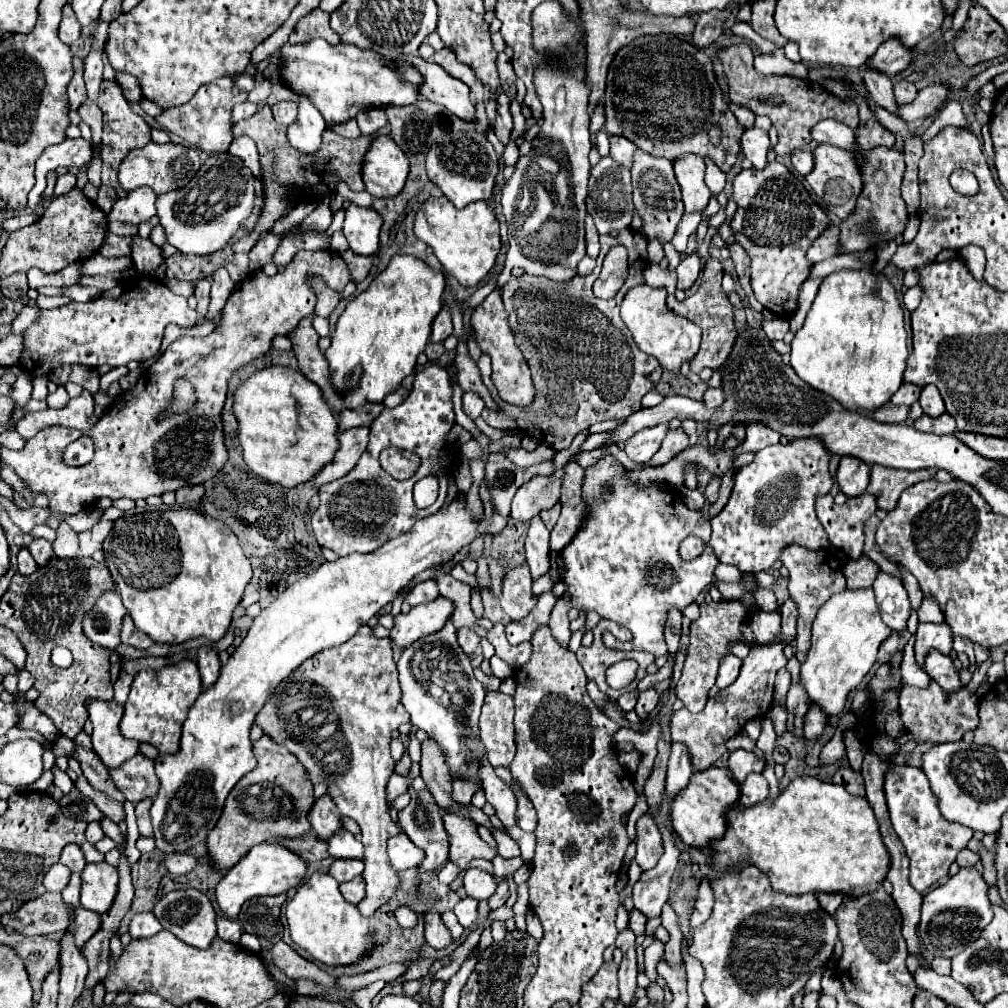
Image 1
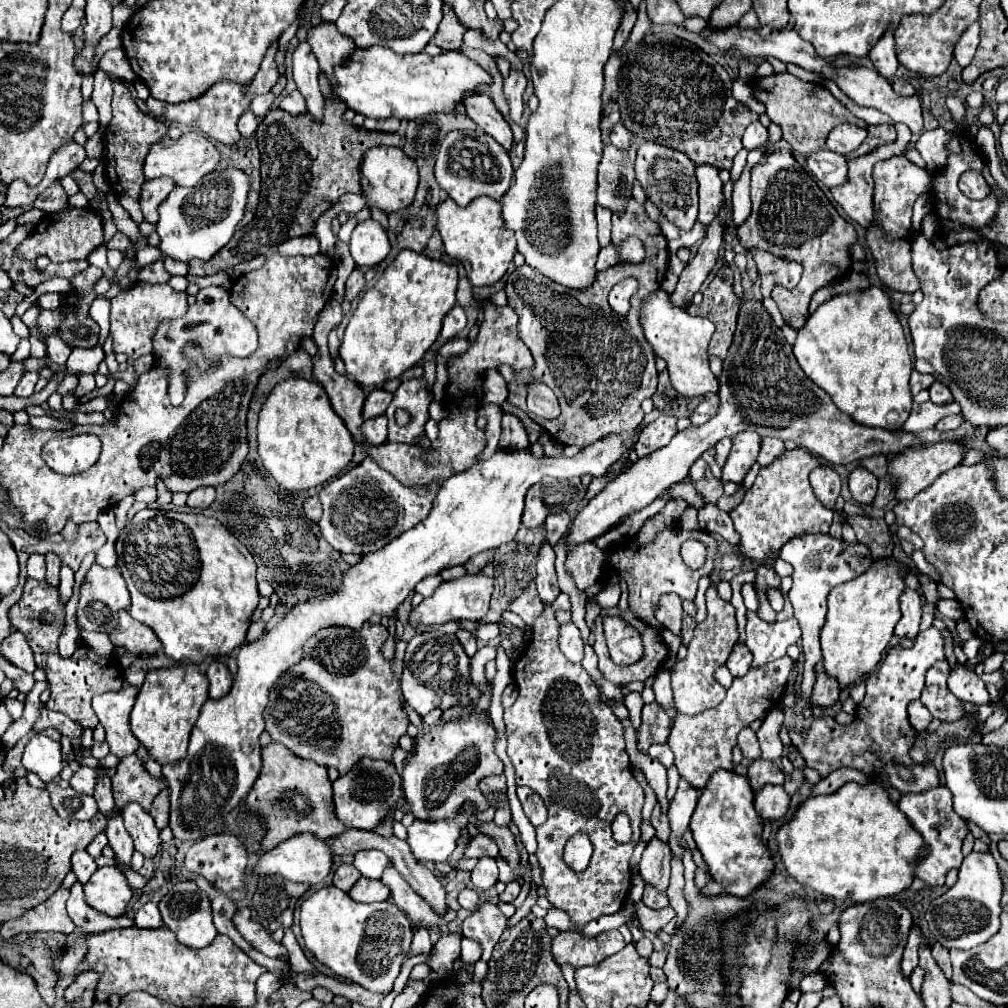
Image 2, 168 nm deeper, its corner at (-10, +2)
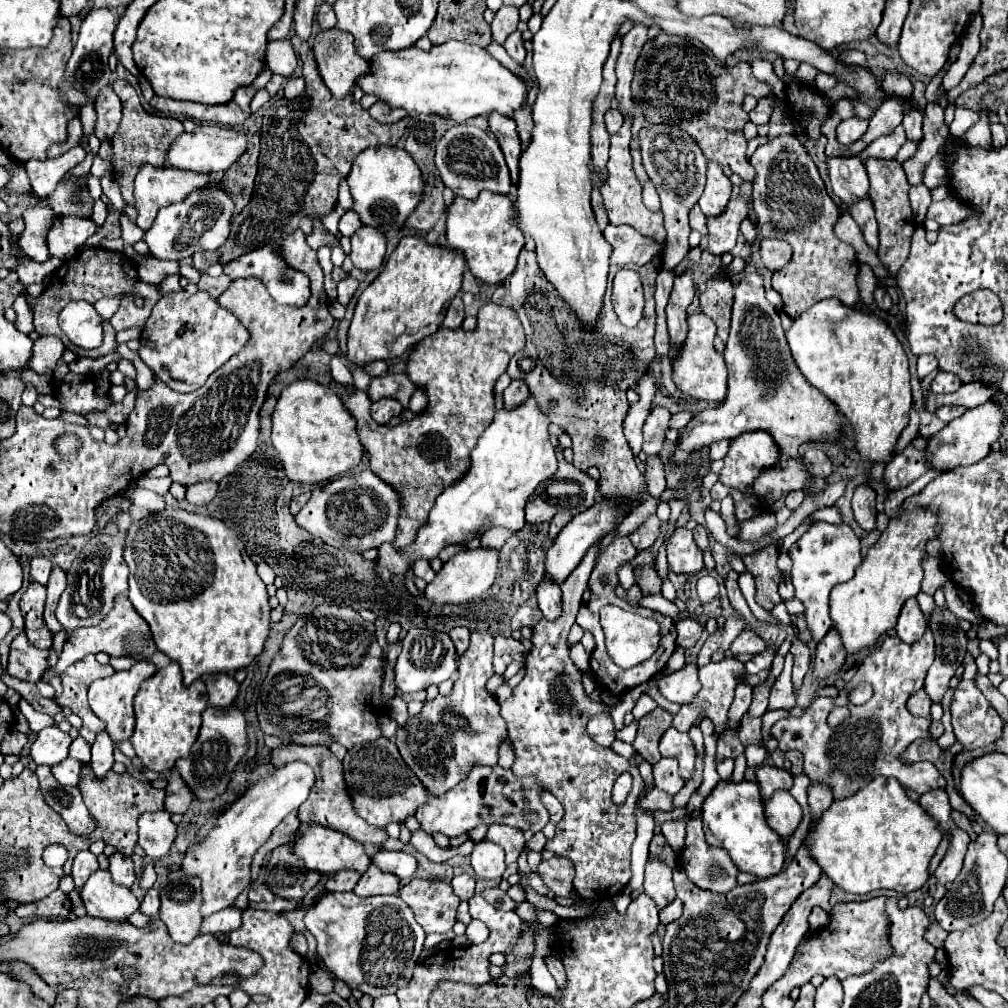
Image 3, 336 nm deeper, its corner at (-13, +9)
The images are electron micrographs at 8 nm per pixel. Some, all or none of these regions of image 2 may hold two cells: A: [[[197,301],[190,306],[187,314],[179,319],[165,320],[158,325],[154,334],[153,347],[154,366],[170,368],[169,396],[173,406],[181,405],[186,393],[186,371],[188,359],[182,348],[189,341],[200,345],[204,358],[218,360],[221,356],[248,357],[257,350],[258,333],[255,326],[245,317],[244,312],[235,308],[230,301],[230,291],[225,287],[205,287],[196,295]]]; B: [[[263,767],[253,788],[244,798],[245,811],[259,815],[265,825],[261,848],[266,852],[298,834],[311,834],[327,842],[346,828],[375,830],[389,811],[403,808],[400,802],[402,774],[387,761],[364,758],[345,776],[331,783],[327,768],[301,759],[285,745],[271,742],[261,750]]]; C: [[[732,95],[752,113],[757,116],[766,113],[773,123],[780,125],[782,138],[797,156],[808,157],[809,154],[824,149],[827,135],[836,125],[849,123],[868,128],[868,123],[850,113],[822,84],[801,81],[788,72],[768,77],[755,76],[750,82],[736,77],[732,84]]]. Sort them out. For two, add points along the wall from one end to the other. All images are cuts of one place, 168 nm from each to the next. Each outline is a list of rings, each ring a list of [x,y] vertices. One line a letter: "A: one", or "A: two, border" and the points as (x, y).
A: one
B: two, border (332, 783), (331, 798), (334, 815), (346, 827)
C: two, border (750, 82), (752, 95), (765, 108), (766, 112)

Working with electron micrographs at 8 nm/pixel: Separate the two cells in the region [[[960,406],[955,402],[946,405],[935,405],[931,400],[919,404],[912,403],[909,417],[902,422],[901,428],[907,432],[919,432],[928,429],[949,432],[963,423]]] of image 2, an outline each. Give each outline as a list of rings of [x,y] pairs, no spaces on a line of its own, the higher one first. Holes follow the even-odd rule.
[[[931,400],[919,404],[912,403],[912,409],[909,417],[902,422],[901,428],[907,432],[919,432],[928,429],[934,429],[935,424],[945,416],[961,414],[960,406],[955,402],[946,405],[935,405]]]
[[[953,414],[949,416],[943,417],[943,419],[939,420],[937,424],[935,424],[935,429],[937,431],[949,432],[957,429],[963,423],[963,416],[960,414]]]

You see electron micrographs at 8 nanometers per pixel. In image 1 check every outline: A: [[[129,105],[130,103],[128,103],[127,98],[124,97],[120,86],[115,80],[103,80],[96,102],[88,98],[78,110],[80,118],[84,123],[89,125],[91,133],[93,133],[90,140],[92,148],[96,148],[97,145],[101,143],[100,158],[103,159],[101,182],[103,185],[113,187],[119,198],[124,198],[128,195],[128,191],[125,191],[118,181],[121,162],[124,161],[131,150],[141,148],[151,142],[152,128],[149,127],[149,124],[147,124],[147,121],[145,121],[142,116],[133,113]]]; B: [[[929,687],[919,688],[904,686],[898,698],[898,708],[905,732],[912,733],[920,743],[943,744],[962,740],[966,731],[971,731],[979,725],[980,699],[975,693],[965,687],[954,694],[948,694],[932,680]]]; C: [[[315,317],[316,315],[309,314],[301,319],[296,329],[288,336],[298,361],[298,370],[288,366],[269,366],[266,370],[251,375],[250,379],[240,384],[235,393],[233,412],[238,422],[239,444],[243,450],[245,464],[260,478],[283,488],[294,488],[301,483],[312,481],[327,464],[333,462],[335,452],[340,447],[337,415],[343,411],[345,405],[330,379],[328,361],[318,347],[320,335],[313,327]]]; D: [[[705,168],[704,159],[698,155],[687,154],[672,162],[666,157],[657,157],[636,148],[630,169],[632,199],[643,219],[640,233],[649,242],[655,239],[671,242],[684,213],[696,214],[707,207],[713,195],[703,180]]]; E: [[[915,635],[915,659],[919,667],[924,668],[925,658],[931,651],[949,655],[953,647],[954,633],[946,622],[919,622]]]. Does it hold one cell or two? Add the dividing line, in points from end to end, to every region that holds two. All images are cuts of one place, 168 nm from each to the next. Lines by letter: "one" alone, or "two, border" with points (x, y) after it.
A: two, border (96, 102), (101, 112), (100, 142)
B: one
C: two, border (298, 369), (318, 386), (328, 407), (336, 415)
D: two, border (673, 162), (673, 172), (679, 185), (684, 212)
E: one

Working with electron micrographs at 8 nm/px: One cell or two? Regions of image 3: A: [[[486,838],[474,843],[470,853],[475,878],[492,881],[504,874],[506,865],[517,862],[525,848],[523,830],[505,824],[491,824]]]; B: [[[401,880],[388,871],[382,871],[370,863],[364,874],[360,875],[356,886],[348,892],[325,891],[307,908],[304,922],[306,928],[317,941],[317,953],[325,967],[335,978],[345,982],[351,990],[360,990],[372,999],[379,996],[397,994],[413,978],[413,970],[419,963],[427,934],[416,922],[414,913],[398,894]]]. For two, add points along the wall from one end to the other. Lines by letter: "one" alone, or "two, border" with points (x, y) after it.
A: two, border (485, 840), (493, 841), (503, 850), (504, 862), (506, 864)
B: two, border (351, 892), (361, 896), (397, 894)

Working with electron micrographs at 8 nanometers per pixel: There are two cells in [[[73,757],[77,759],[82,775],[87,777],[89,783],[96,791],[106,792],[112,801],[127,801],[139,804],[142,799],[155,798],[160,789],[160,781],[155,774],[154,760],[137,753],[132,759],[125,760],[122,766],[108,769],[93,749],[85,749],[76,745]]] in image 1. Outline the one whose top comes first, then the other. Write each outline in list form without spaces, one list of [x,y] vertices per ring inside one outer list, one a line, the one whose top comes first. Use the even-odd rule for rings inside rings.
[[[76,745],[73,757],[79,762],[83,769],[82,775],[87,777],[93,789],[106,792],[112,801],[125,801],[125,797],[120,794],[117,787],[114,787],[108,767],[105,767],[93,749],[85,749],[85,747]]]
[[[137,753],[132,759],[125,760],[122,766],[108,769],[114,787],[117,787],[125,801],[131,804],[139,804],[142,799],[155,798],[160,789],[160,781],[155,774],[154,760]]]

